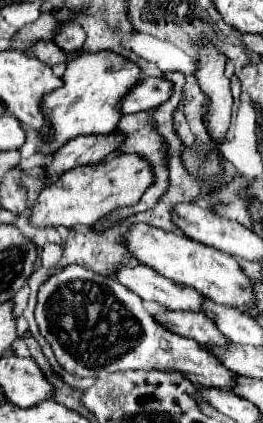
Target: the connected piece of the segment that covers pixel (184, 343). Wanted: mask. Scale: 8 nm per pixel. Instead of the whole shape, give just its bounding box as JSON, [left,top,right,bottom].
[36,266,238,392]

